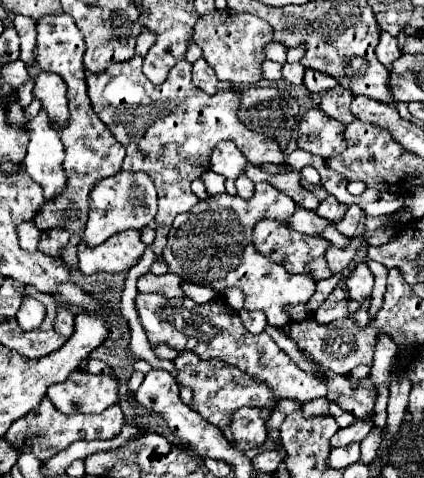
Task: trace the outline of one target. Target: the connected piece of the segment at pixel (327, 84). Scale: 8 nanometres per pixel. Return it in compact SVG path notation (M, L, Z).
M311 69L305 71L305 81L303 83L305 83L305 87L309 91L327 91L327 89L331 89L331 87L337 85L335 79L331 79L329 75L323 75L323 73L311 71Z

